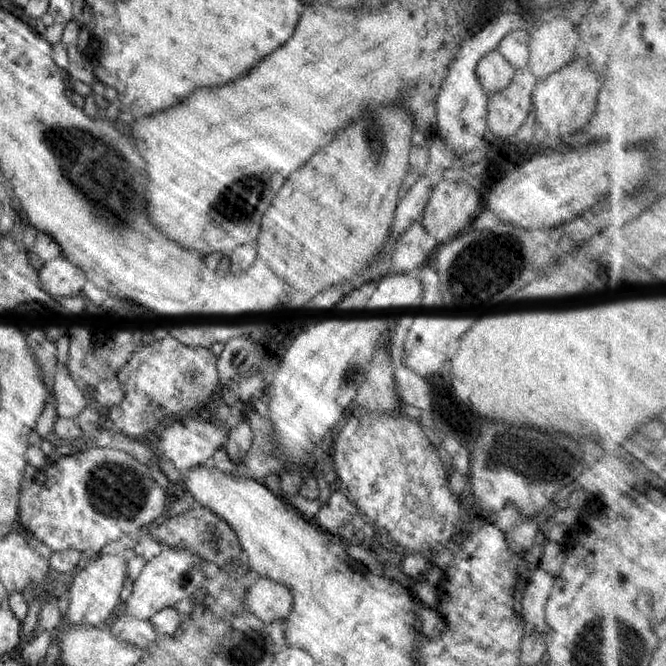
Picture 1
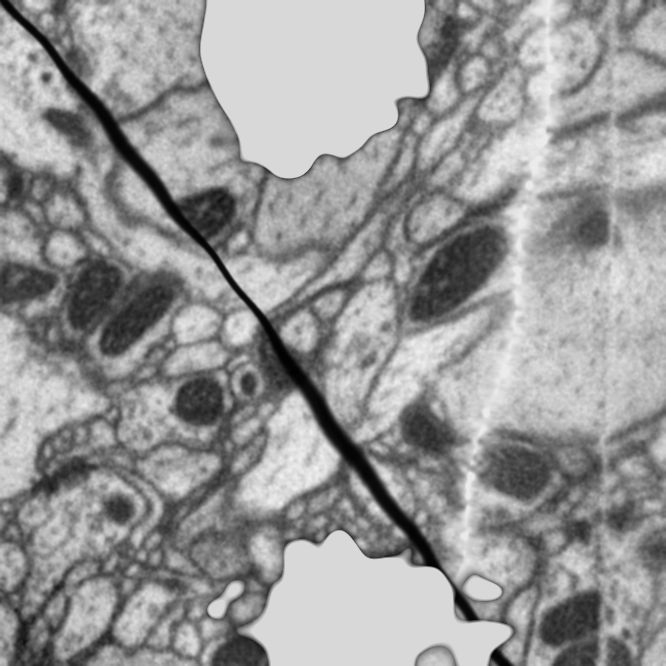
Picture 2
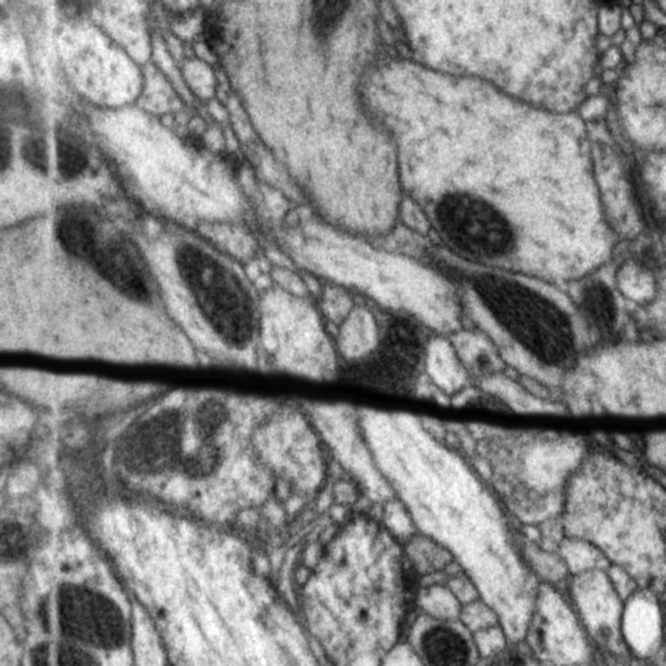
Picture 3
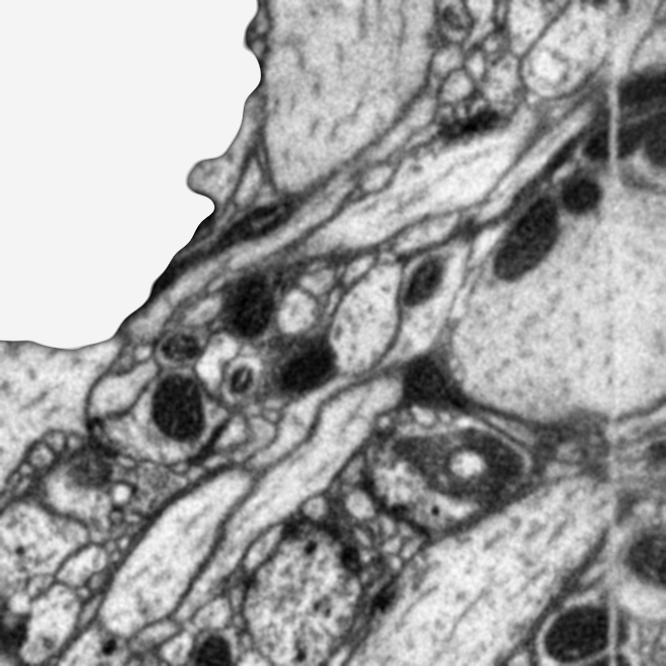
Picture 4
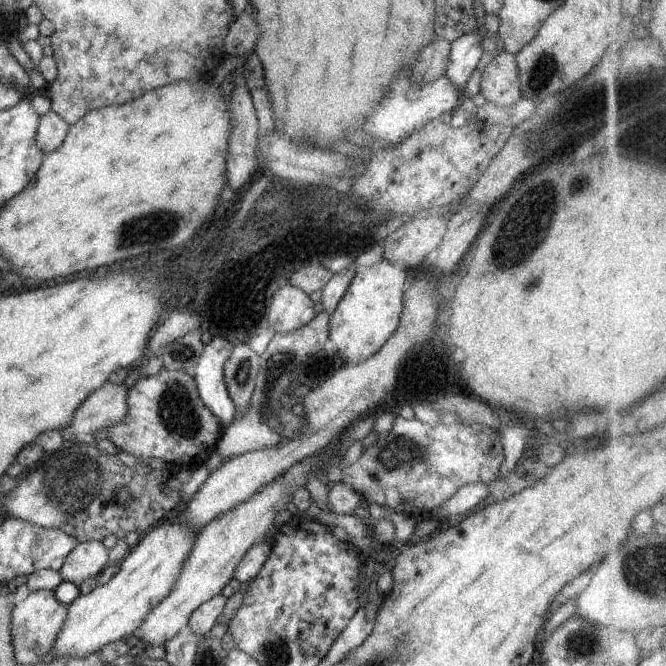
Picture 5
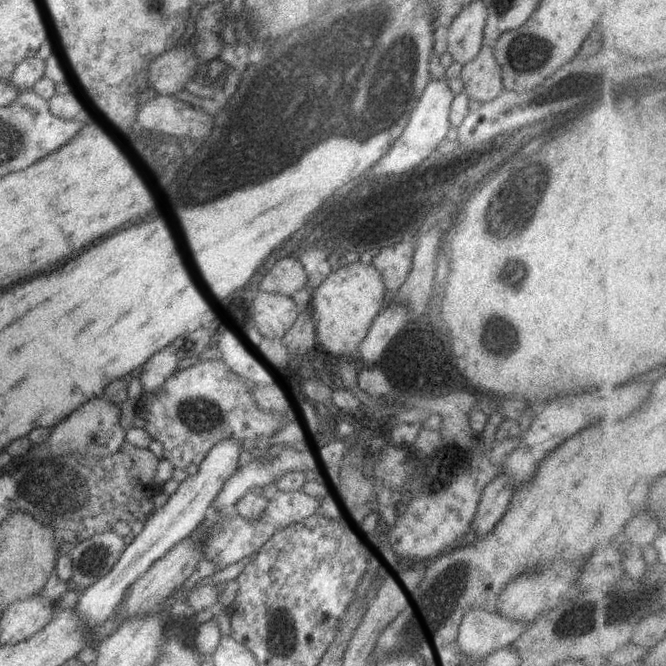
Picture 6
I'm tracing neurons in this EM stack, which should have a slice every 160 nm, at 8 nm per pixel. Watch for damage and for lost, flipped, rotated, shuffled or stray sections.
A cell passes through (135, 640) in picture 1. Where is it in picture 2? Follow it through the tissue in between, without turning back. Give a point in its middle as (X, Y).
(161, 639)

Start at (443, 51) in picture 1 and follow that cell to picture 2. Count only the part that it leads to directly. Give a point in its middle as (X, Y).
(172, 182)

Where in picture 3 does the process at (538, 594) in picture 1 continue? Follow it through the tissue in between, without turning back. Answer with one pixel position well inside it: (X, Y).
(149, 660)

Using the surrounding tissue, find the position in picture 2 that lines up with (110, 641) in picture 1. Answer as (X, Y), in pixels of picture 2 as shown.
(117, 649)

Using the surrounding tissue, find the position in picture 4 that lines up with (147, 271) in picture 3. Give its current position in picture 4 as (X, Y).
(516, 248)

